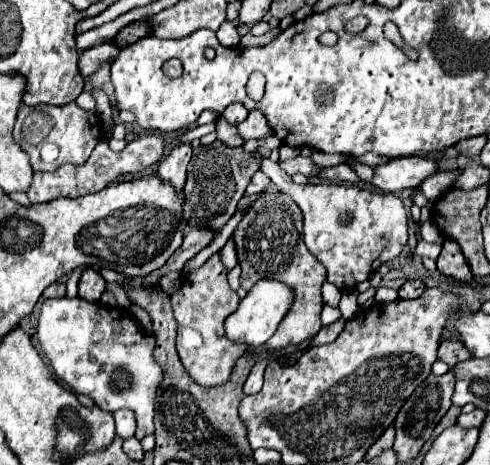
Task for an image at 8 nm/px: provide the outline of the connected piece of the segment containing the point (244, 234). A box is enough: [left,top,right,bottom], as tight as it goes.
[232,192,326,352]

